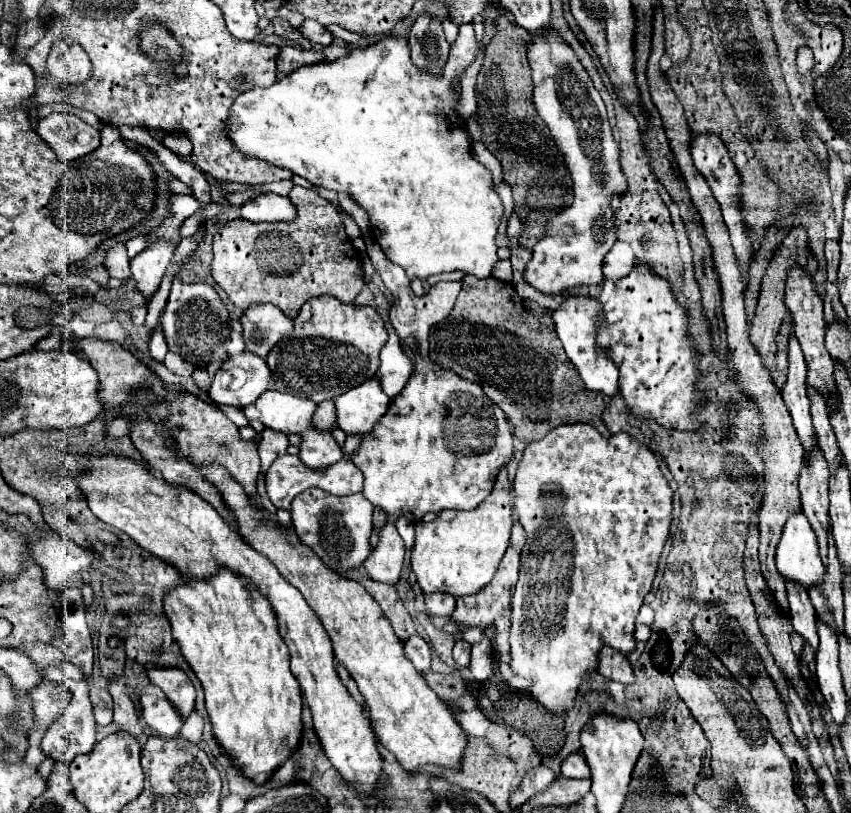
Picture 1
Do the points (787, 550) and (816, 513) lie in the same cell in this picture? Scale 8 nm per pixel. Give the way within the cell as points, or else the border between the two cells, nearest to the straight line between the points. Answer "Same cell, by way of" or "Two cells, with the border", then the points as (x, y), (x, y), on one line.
Two cells, with the border (802, 511), (807, 517), (809, 524), (811, 524), (813, 532), (816, 534), (819, 554), (824, 567), (826, 567)

